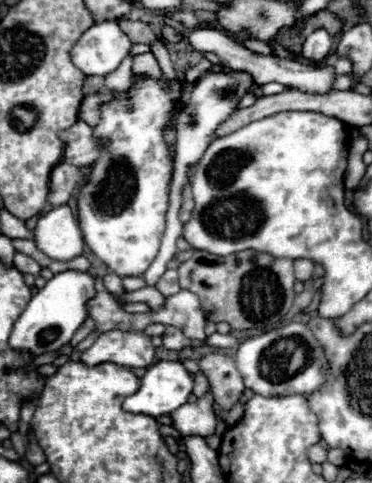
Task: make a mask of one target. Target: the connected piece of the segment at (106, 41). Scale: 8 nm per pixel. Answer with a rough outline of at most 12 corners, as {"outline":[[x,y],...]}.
{"outline":[[116,20],[94,22],[70,56],[86,76],[104,76],[130,52]]}

